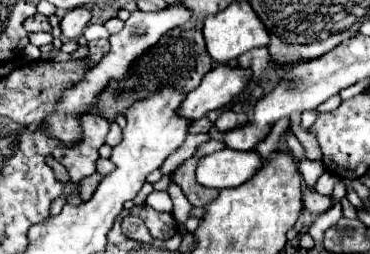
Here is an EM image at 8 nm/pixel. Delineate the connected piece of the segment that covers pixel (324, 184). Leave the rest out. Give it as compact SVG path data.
M325 171L325 173L323 173L319 179L317 179L317 193L324 196L331 196L335 181L337 181L337 177Z

